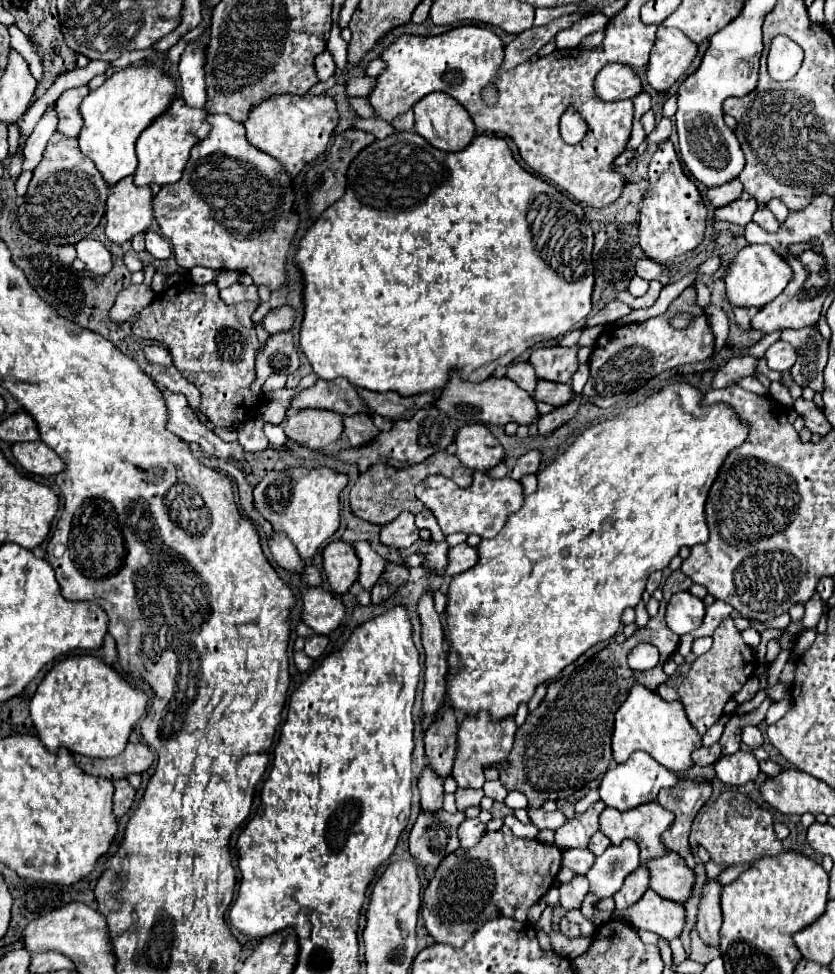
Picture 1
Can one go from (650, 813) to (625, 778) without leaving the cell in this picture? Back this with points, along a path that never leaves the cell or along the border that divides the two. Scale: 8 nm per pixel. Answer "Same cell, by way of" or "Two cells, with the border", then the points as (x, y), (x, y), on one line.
Two cells, with the border (607, 806), (616, 808), (618, 811), (627, 811), (628, 809), (638, 807), (638, 805), (656, 801)

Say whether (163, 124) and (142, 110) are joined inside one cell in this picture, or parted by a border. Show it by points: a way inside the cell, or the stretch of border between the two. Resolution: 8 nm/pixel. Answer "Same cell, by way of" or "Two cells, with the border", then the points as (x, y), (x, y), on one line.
Two cells, with the border (133, 176), (138, 164), (135, 150), (138, 137), (158, 115), (168, 110), (168, 107), (175, 99)

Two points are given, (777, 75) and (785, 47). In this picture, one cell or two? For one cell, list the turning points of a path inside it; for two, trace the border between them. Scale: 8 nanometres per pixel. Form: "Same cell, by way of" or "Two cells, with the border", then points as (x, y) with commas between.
Same cell, by way of (786, 64)

